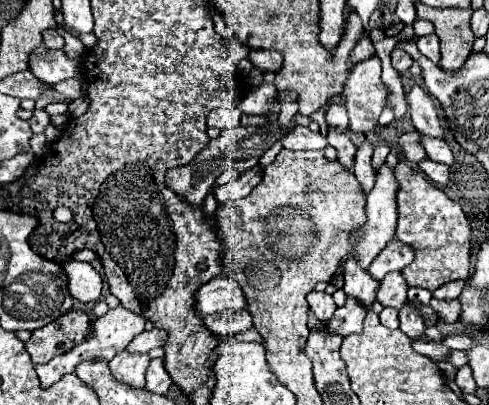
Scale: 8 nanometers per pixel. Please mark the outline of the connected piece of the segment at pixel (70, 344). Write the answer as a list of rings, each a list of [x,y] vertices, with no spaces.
[[[71,310],[59,320],[31,332],[31,338],[25,342],[25,350],[29,352],[33,364],[45,364],[55,356],[73,350],[89,336],[91,318],[85,312]]]

